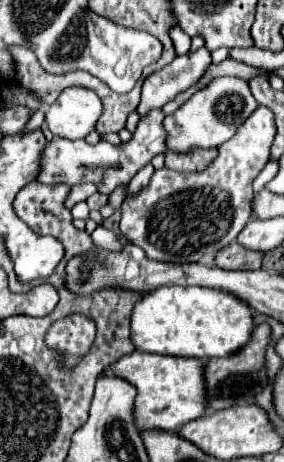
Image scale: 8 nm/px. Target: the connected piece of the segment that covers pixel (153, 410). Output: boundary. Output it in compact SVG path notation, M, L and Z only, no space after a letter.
M135 350L109 364L103 374L121 378L137 388L133 404L133 420L139 432L163 430L175 432L189 420L199 418L205 412L203 406L203 362L195 358L163 358L157 354L143 354Z

